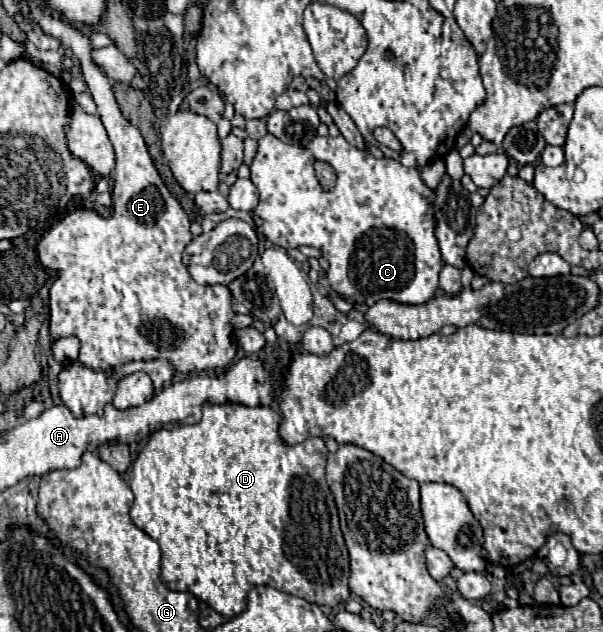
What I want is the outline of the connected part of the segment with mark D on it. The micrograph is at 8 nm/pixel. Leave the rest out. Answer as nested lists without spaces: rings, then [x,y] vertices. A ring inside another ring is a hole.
[[[206,402],[206,404],[202,404],[202,420],[198,424],[176,426],[170,430],[156,430],[132,464],[130,488],[134,492],[134,506],[130,508],[130,518],[140,530],[144,530],[150,538],[154,538],[160,544],[160,550],[162,550],[160,578],[162,578],[164,586],[170,590],[176,590],[176,592],[194,594],[198,600],[212,606],[218,614],[222,614],[222,584],[230,592],[236,590],[236,586],[246,590],[246,600],[238,600],[238,604],[236,604],[242,608],[246,608],[250,590],[254,586],[272,586],[276,590],[304,598],[310,604],[318,604],[318,606],[328,604],[334,608],[338,602],[350,600],[350,588],[348,588],[350,558],[348,558],[348,550],[346,550],[346,544],[344,544],[344,538],[342,538],[342,532],[338,526],[338,518],[334,512],[336,510],[334,498],[332,498],[326,478],[324,478],[324,468],[326,468],[326,458],[328,458],[324,440],[308,438],[298,446],[286,446],[286,444],[282,444],[282,440],[278,436],[278,426],[272,426],[272,422],[280,422],[280,414],[276,410],[272,410],[270,406],[250,408],[250,406],[236,404],[236,402],[224,402],[224,404]]]

